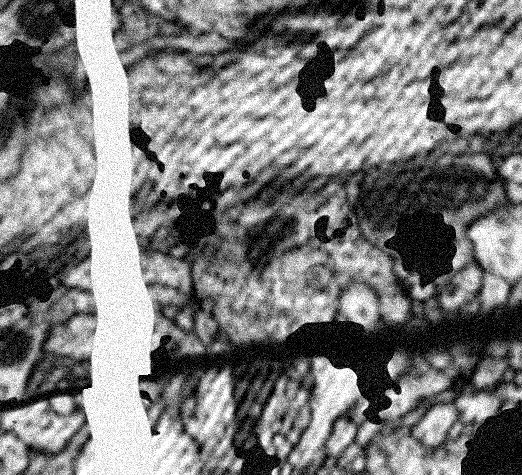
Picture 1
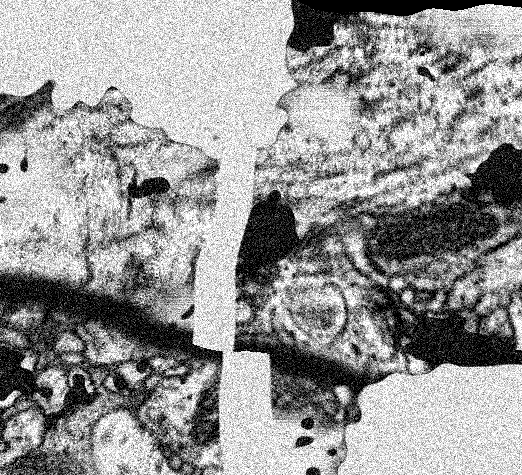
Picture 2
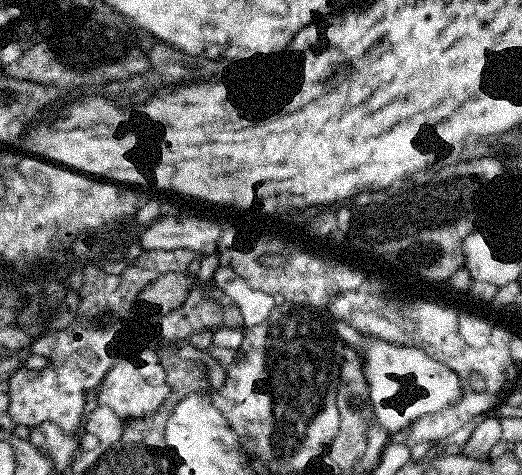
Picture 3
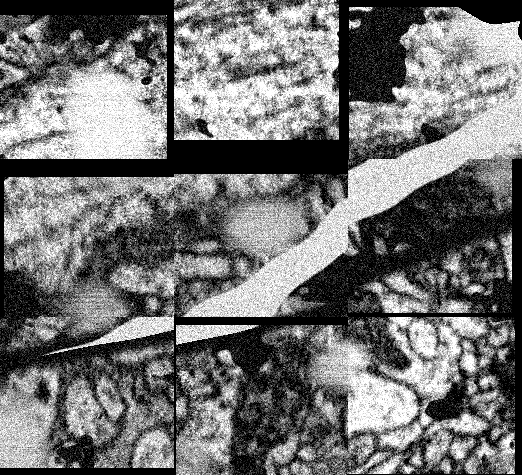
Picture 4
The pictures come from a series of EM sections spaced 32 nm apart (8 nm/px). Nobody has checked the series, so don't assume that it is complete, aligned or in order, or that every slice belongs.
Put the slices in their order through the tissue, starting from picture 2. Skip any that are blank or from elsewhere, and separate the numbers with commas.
2, 4, 3, 1

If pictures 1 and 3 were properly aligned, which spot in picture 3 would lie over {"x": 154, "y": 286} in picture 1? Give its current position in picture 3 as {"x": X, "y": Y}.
{"x": 180, "y": 250}

